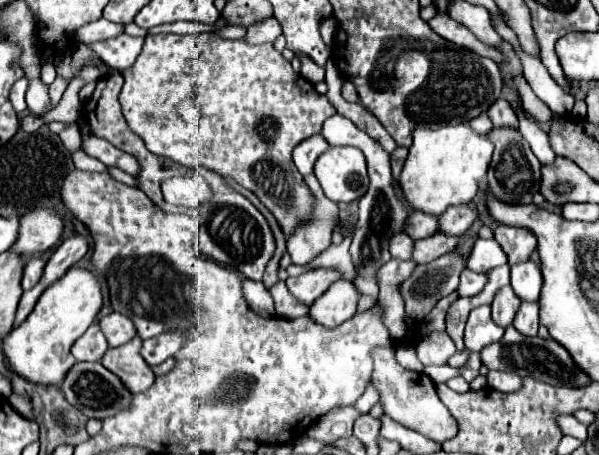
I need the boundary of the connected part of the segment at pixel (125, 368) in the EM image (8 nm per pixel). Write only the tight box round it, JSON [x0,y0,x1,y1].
[101,335,155,393]

